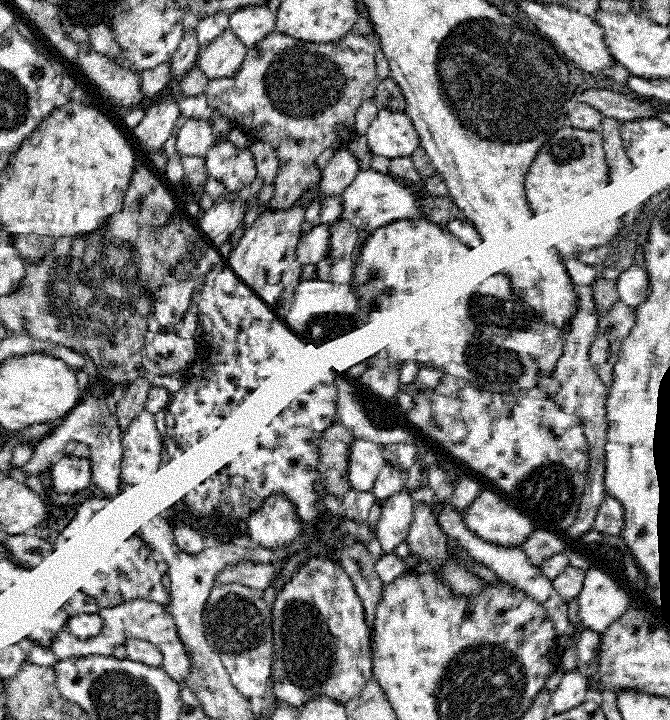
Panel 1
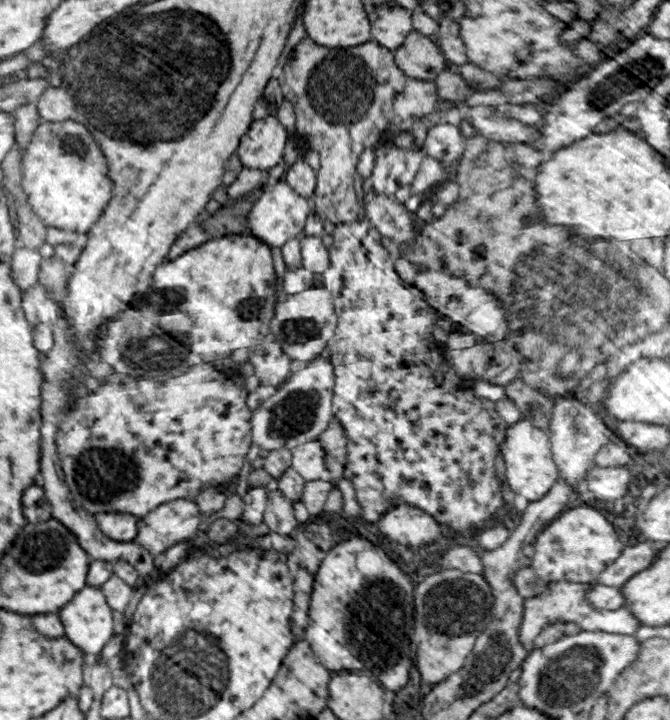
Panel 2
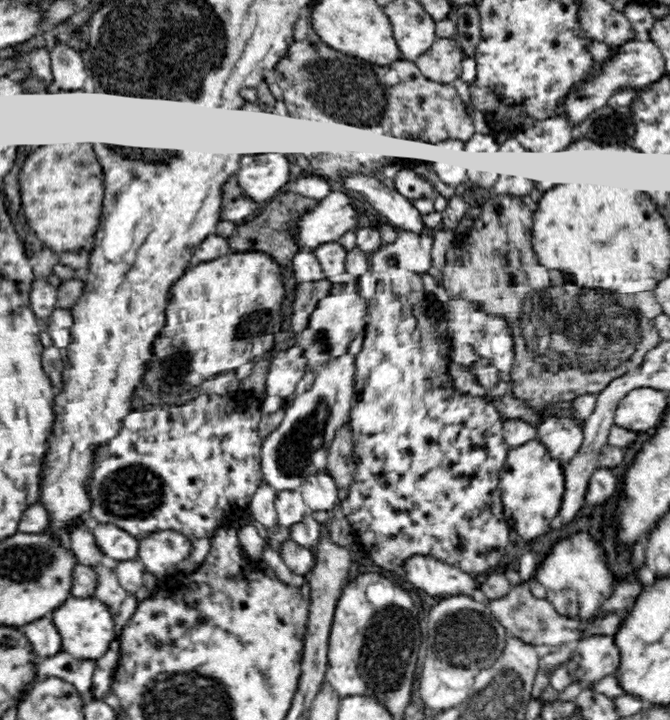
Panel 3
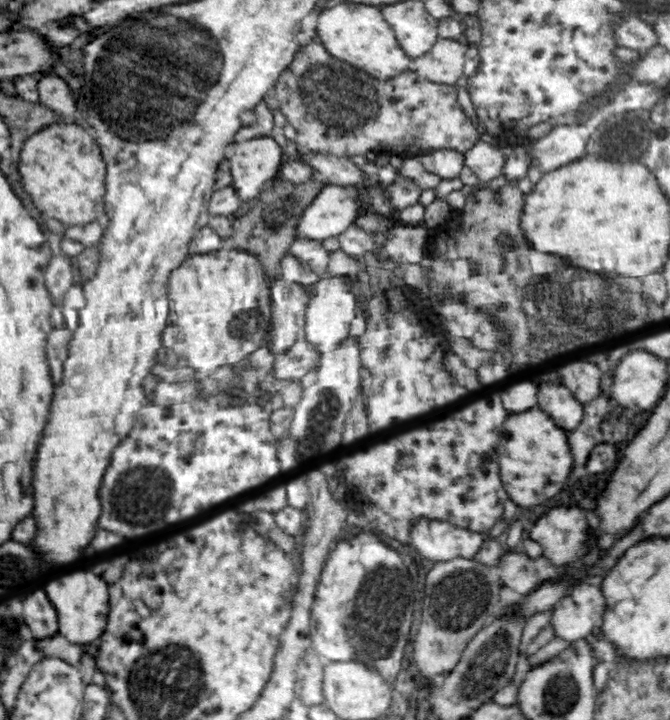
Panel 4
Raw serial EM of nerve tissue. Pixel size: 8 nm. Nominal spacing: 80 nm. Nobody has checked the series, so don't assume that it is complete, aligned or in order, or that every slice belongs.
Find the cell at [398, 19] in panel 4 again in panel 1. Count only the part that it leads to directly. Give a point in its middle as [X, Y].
[250, 24]

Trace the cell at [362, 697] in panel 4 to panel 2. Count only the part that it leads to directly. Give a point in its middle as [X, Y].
[355, 699]

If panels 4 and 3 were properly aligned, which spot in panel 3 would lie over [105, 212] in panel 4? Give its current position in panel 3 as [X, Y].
[97, 232]

